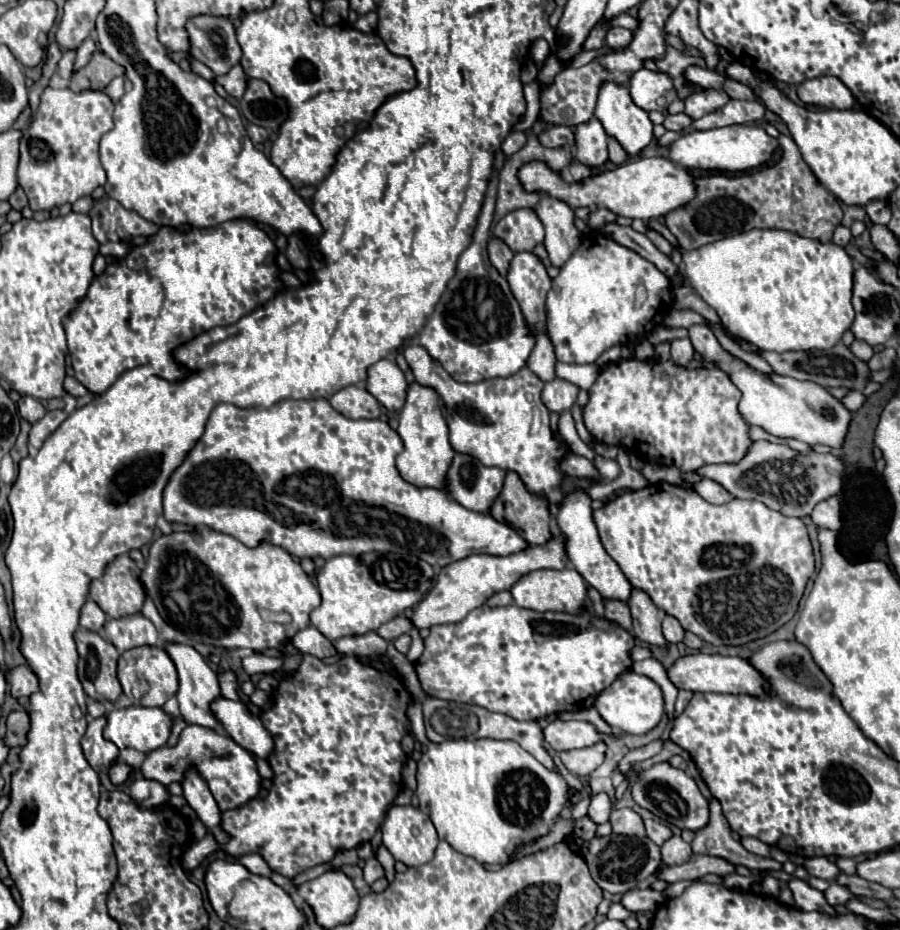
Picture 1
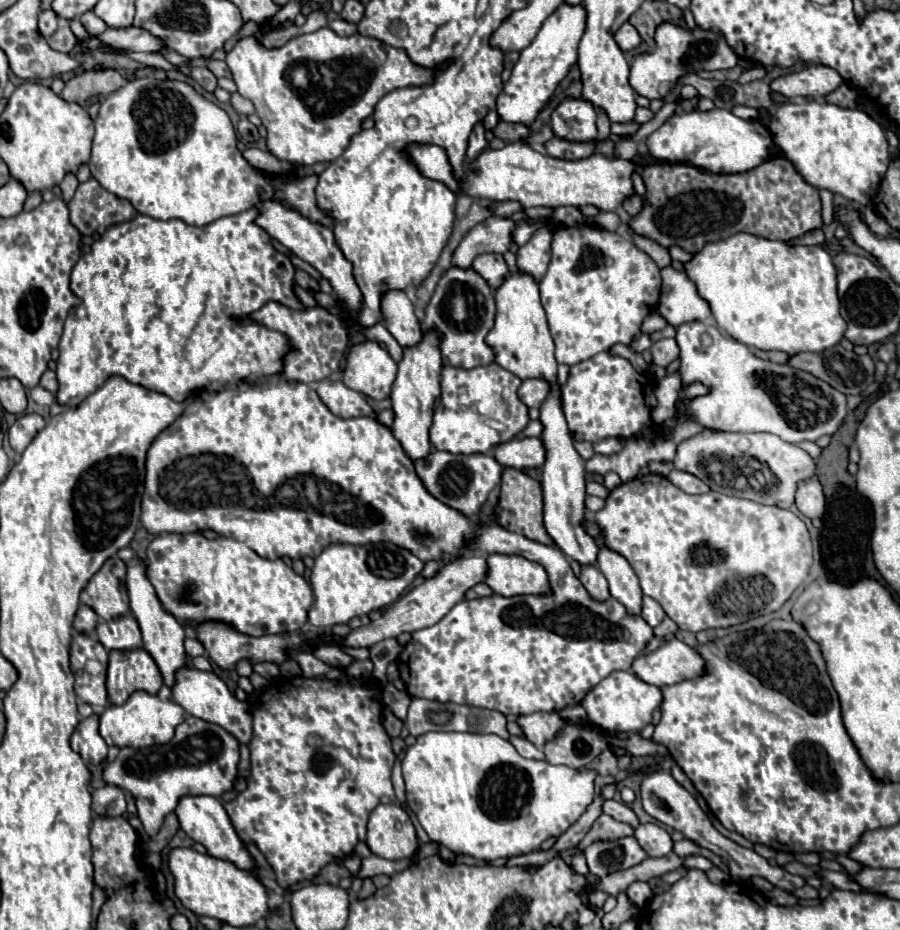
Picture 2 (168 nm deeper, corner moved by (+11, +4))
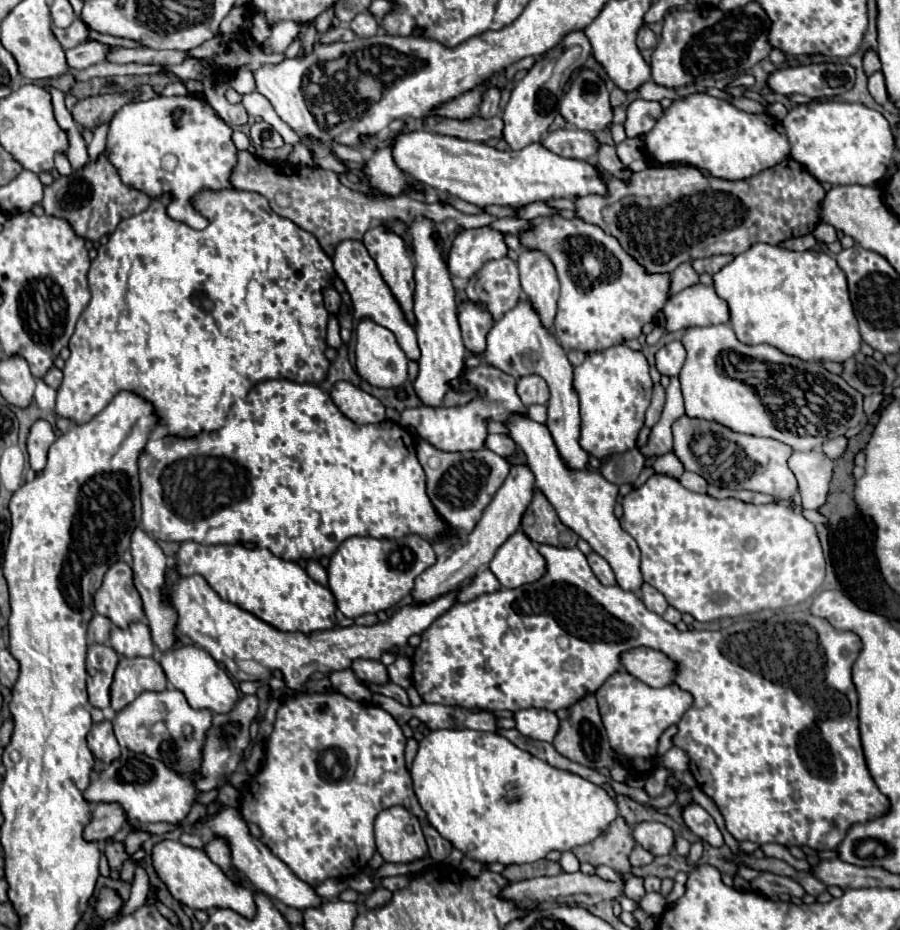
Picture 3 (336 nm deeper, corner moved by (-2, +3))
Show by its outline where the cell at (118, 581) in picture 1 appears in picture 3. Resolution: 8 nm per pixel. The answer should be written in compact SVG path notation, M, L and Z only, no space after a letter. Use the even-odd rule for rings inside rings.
M117 561L105 573L103 585L95 593L95 609L121 629L145 617L141 597L133 585L133 571L125 561Z

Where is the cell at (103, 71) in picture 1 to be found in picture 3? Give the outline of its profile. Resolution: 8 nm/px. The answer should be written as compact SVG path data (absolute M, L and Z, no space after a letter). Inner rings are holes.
M141 89L135 91L127 91L127 93L111 93L111 95L99 95L99 97L89 97L79 101L71 115L73 119L81 125L83 131L93 131L97 125L109 123L113 119L113 115L127 103L133 101L133 97L139 93Z

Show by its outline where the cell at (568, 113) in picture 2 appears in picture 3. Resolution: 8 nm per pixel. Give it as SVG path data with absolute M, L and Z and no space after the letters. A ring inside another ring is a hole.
M575 69L569 91L561 99L561 115L581 131L601 131L611 125L613 109L605 81L591 69Z

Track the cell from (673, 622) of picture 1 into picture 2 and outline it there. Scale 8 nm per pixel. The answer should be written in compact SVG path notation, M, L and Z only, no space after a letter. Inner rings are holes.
M644 596L644 608L642 608L642 618L652 626L652 628L656 628L662 620L664 620L664 610L662 610L662 606L656 602L656 600L652 600L650 596Z

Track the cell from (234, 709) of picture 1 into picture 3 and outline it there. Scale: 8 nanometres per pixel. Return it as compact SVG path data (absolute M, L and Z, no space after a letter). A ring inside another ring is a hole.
M181 645L181 647L175 647L173 651L169 649L161 655L159 665L167 675L167 681L175 689L183 691L183 695L187 697L193 709L211 709L213 713L229 713L233 709L237 701L237 689L229 679L229 675L217 665L217 661L203 647Z

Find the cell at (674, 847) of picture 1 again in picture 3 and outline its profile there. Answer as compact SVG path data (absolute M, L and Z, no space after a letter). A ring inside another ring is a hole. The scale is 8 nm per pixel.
M641 821L633 827L633 839L637 845L653 855L669 855L673 851L673 831L657 821Z

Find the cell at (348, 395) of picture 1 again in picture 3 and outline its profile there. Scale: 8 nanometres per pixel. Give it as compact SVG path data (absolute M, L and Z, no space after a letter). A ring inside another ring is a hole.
M347 381L335 383L335 387L331 391L331 399L339 407L339 411L345 417L349 417L353 423L367 425L367 423L385 421L383 403L377 397L361 391L359 387L355 387Z

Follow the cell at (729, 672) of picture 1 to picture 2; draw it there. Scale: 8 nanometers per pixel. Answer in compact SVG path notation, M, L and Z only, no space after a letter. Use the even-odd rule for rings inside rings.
M672 638L658 650L646 656L638 656L632 664L632 670L644 682L662 688L684 680L700 678L702 674L706 674L706 666L708 664L698 654L698 650Z

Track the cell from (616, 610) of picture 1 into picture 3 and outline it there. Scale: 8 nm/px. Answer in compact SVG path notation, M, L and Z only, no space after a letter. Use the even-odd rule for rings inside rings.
M591 551L591 553L587 555L587 561L589 561L591 571L595 573L595 577L597 577L599 581L603 581L603 585L615 585L615 573L613 573L611 565L609 565L601 555L597 555L595 551Z

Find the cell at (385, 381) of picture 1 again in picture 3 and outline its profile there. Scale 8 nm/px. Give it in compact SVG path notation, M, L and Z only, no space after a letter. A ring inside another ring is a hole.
M361 319L357 323L355 335L357 335L357 345L355 345L357 373L371 385L377 385L383 389L401 387L407 381L407 357L399 347L395 335L389 329L377 325L373 319Z

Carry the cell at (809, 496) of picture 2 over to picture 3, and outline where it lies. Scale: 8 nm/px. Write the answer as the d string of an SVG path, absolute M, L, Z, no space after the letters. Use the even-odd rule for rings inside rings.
M823 451L791 453L787 465L801 487L801 505L805 509L819 509L827 499L833 459L829 459Z

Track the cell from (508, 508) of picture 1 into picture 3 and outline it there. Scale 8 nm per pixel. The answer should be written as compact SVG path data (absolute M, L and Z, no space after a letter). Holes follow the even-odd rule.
M535 491L535 497L523 515L521 529L531 541L553 547L577 547L579 541L579 535L559 521L553 505L539 491Z

